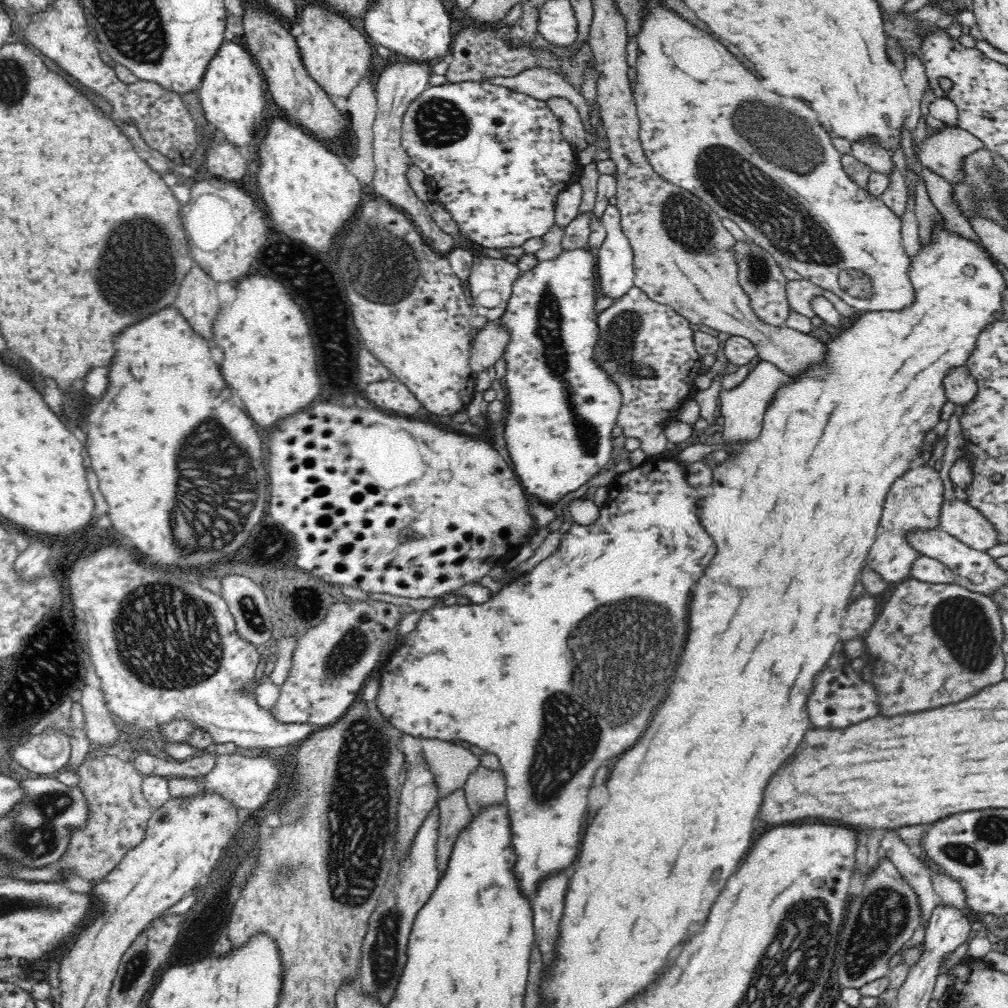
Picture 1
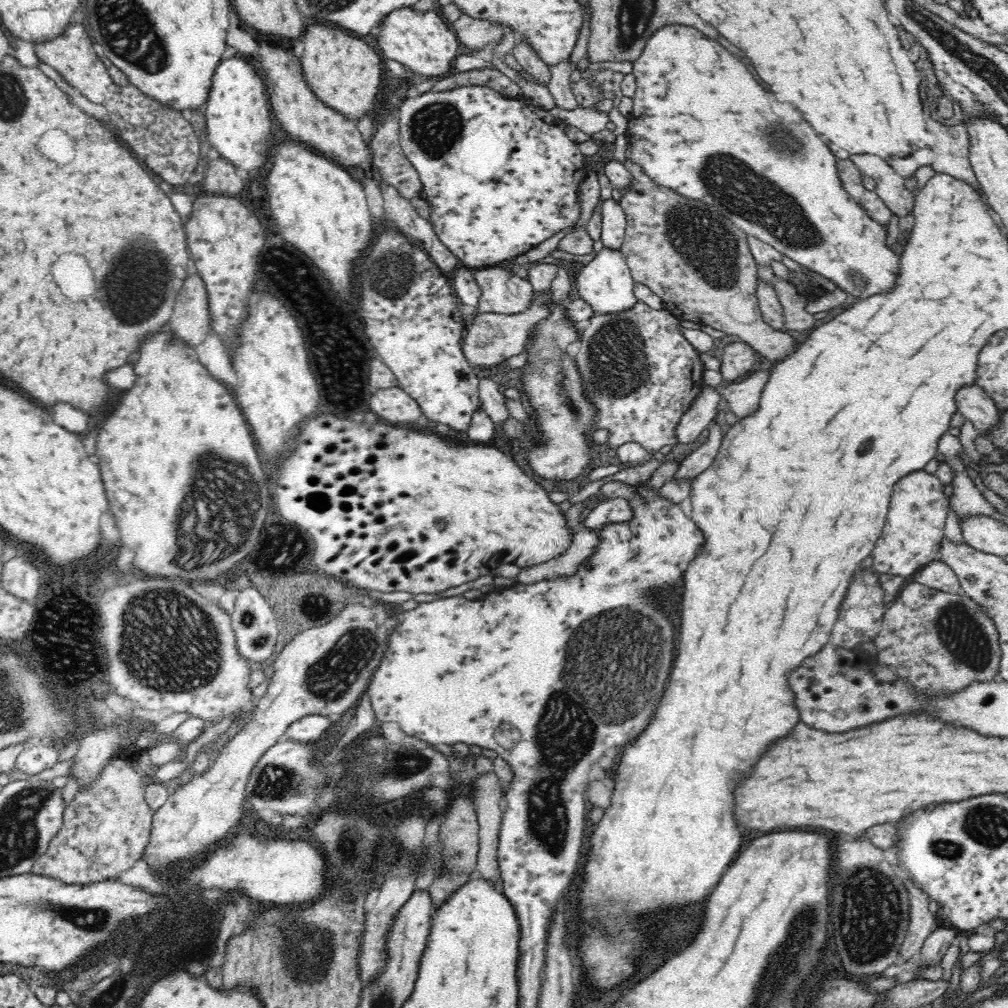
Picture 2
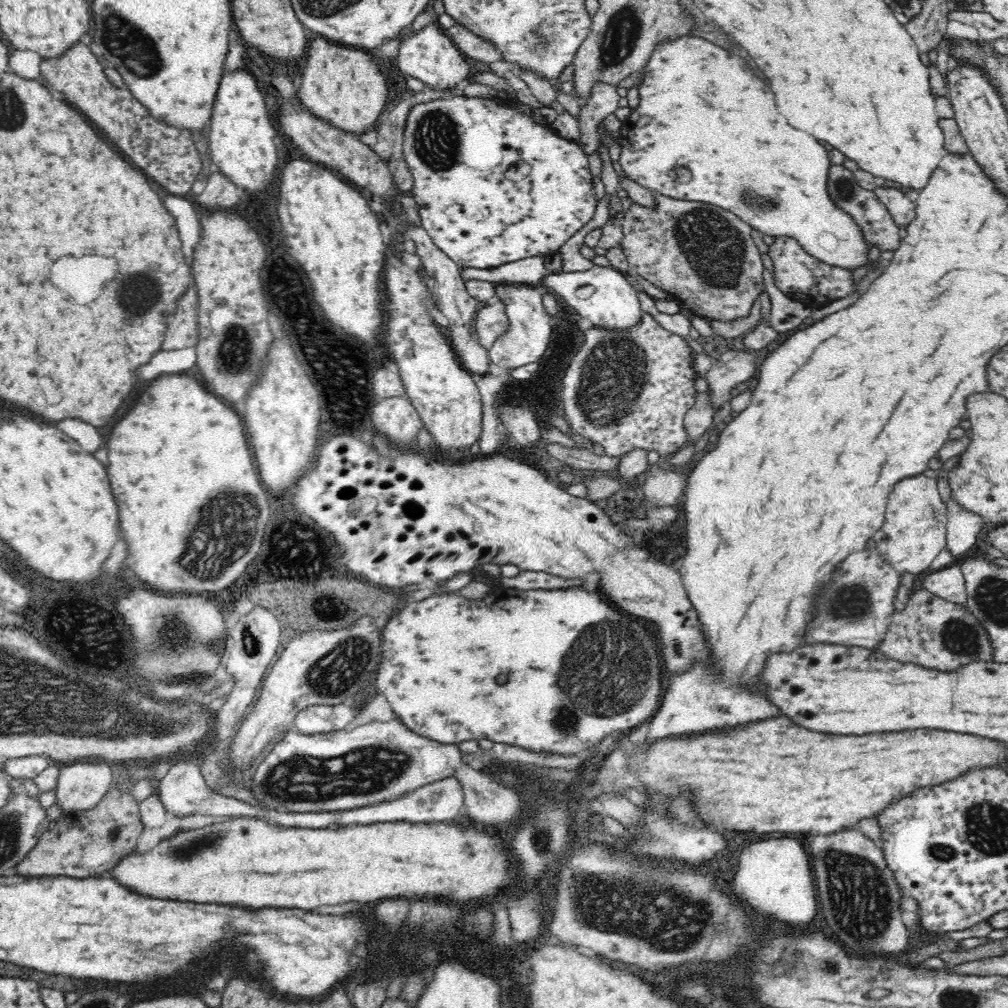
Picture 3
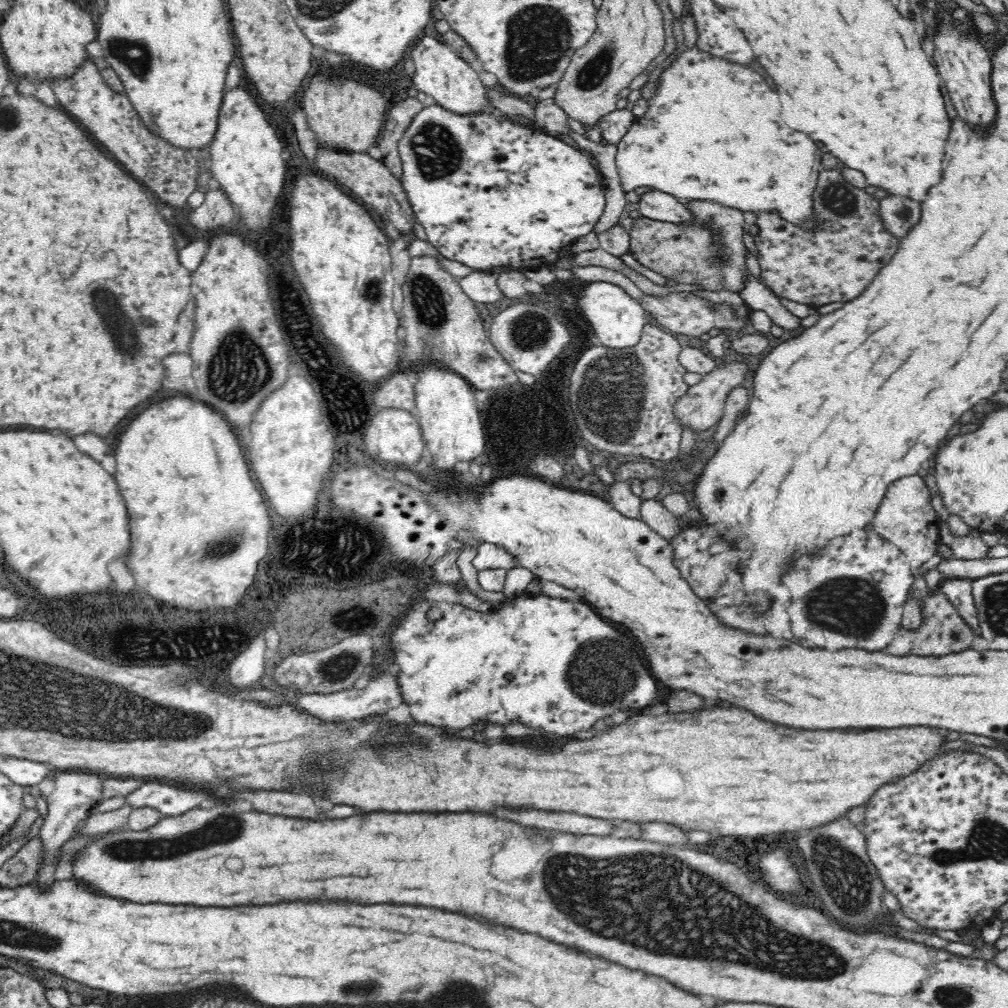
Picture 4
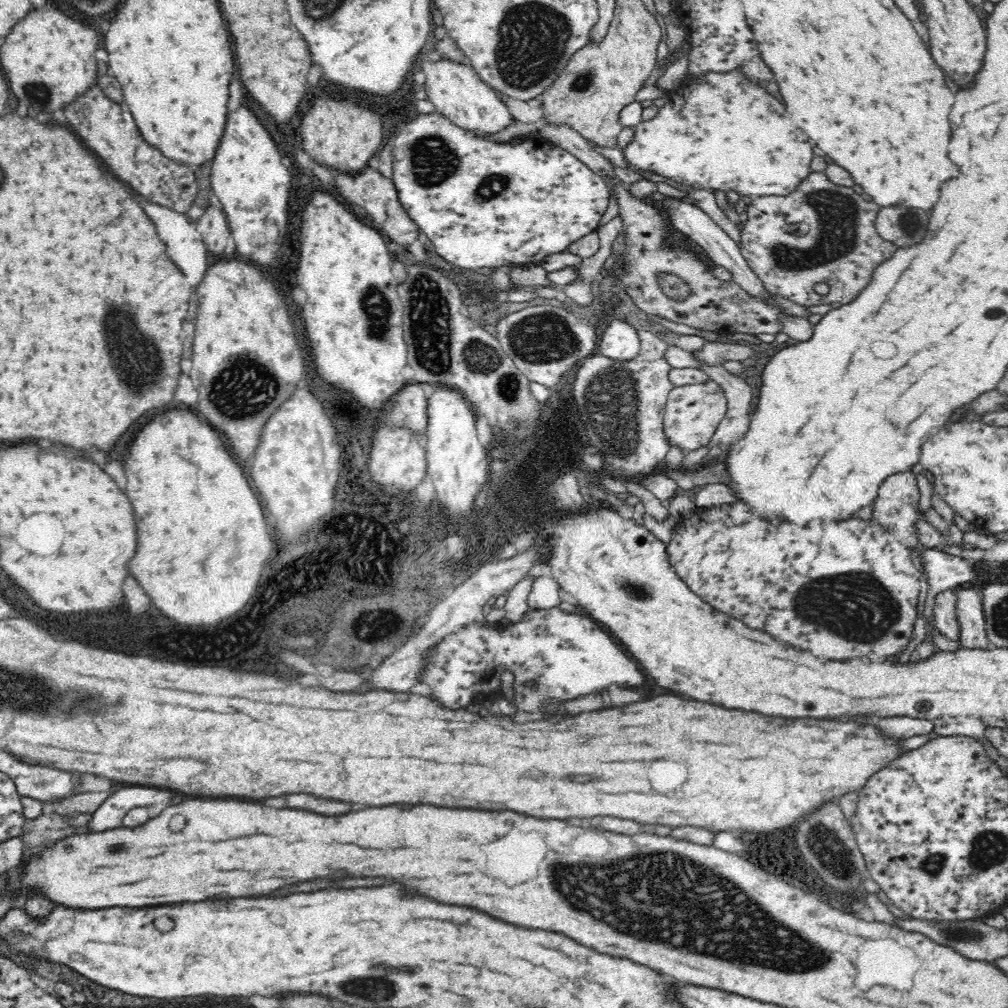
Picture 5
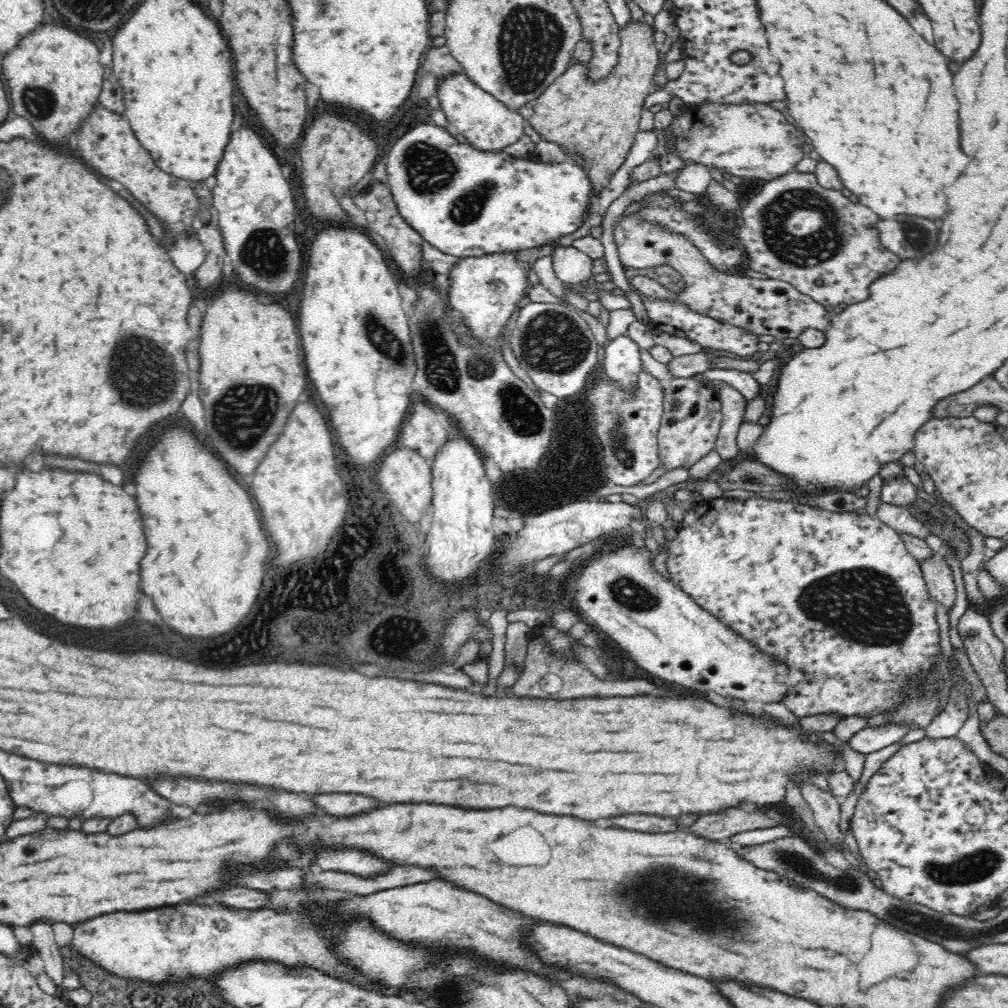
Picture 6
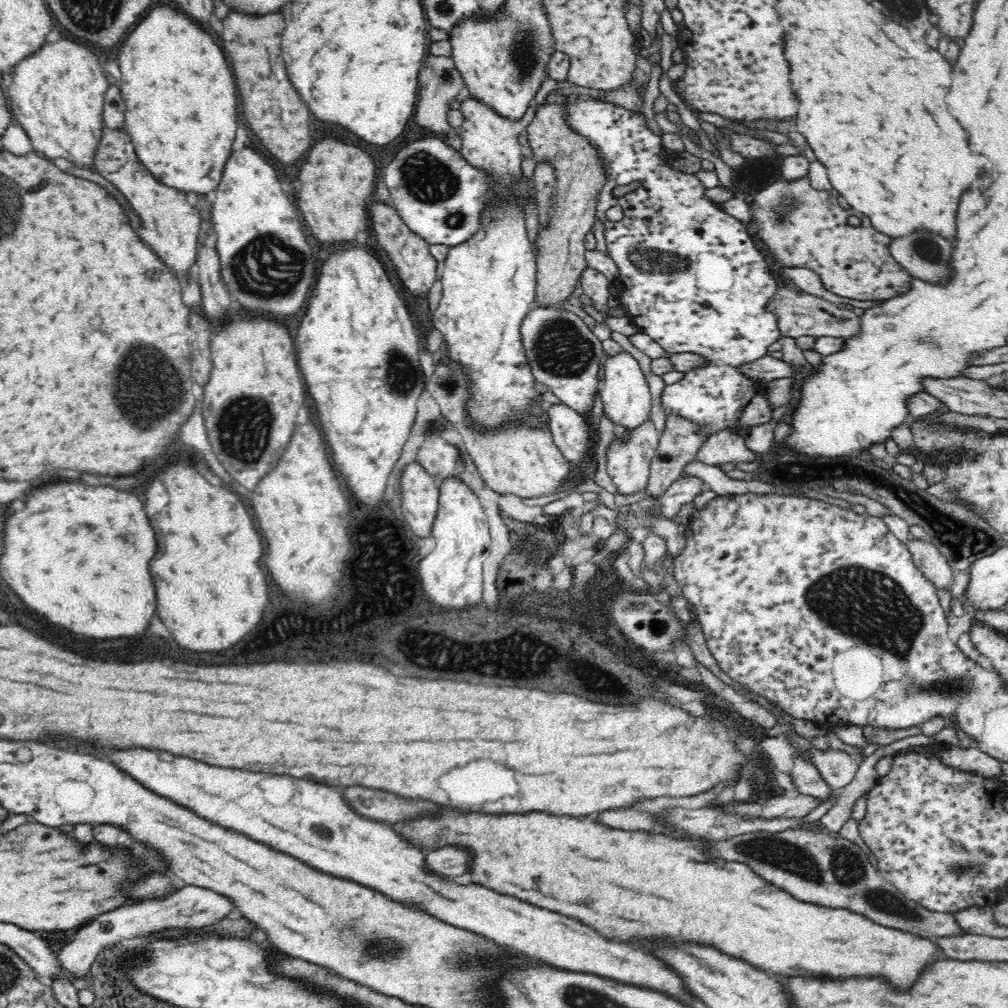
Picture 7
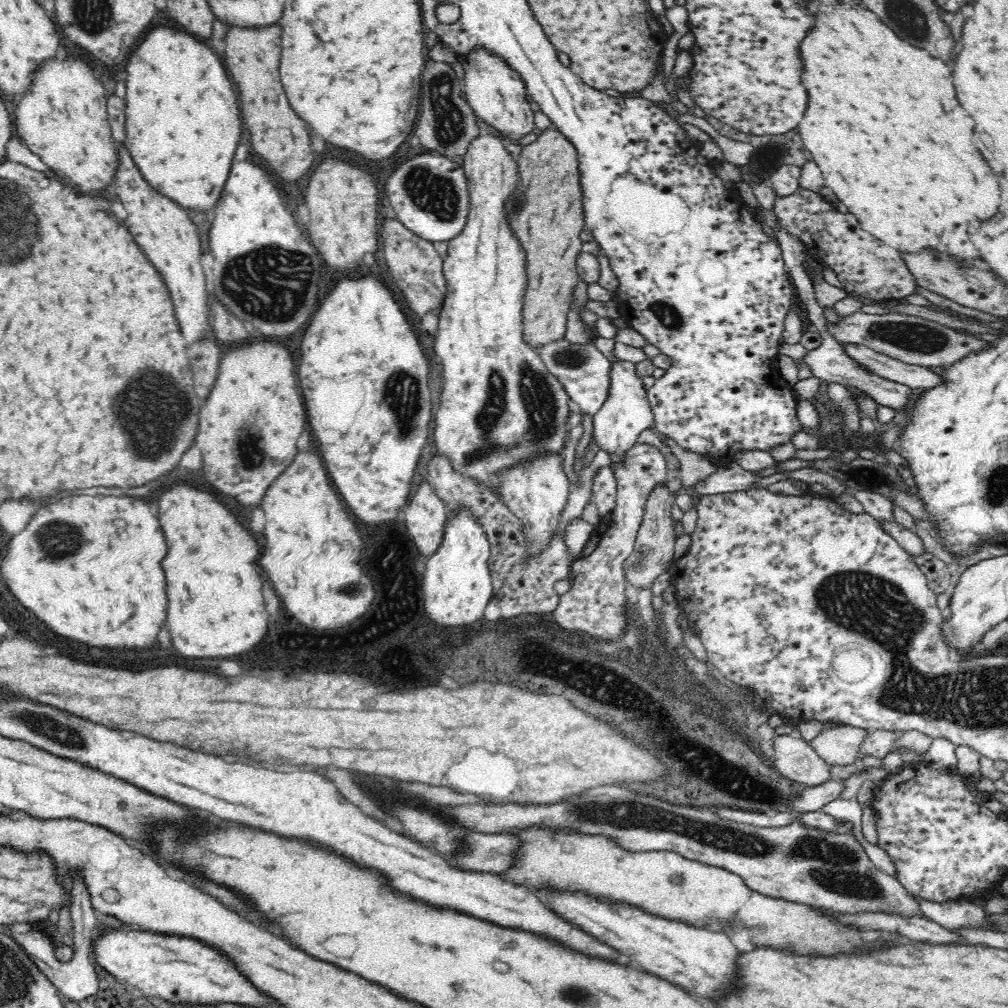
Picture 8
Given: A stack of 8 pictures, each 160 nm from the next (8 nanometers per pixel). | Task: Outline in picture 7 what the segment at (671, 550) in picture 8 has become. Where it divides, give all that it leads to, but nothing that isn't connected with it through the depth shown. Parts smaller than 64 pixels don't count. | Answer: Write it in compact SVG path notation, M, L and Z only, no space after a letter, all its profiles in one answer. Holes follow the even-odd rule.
M668 417L666 421L666 427L663 433L660 433L659 446L657 447L654 459L652 460L649 480L645 488L645 499L651 498L655 500L657 504L648 511L640 513L639 515L644 519L655 520L662 517L660 513L660 498L664 496L664 492L668 490L668 487L680 476L682 477L683 468L689 462L696 459L698 450L702 447L702 444L706 442L707 438L704 434L701 434L700 425L692 423L684 417Z

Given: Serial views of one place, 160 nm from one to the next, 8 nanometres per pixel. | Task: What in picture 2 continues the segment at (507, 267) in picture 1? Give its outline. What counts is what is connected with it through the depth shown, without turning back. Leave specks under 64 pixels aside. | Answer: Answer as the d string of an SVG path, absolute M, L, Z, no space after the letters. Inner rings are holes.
M503 265L474 270L482 289L479 312L518 314L532 306L535 292L530 284Z

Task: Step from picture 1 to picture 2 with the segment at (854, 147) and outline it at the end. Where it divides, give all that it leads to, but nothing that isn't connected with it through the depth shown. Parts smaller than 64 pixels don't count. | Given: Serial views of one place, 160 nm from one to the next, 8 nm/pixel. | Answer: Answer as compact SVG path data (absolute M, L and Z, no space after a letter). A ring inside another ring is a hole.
M850 155L849 159L863 175L874 178L874 192L888 205L894 215L901 217L913 214L914 192L906 189L905 180L896 169L876 155Z

